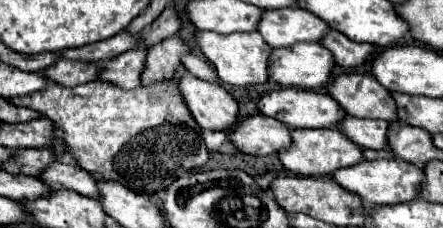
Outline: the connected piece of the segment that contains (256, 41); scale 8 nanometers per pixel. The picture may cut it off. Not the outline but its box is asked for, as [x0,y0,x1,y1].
[196,32,274,86]

